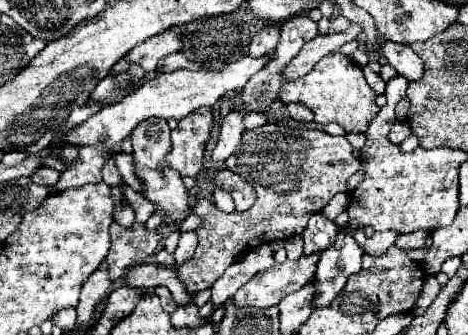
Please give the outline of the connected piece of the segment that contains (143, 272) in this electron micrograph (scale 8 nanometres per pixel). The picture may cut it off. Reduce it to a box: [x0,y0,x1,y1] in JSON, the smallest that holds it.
[126,262,192,306]

